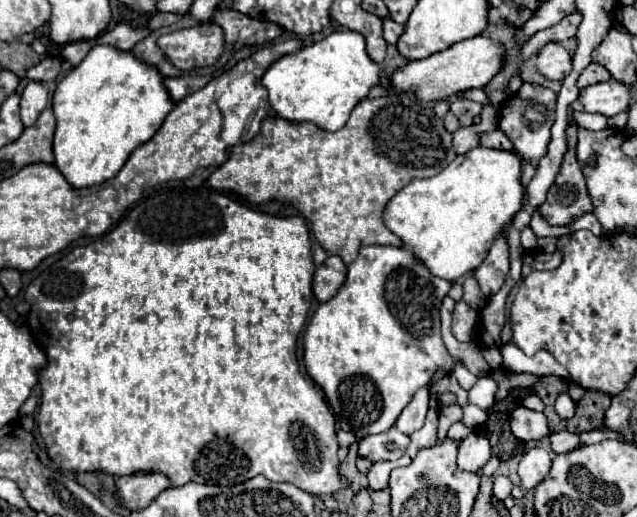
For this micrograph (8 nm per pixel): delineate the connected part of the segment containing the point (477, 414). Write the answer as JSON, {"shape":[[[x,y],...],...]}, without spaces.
{"shape":[[[468,403],[466,407],[464,407],[464,419],[462,419],[462,423],[466,425],[466,427],[476,427],[476,425],[484,425],[488,421],[488,411],[484,411],[484,409],[480,409],[480,407],[476,407],[476,405],[472,405],[472,403]]]}

